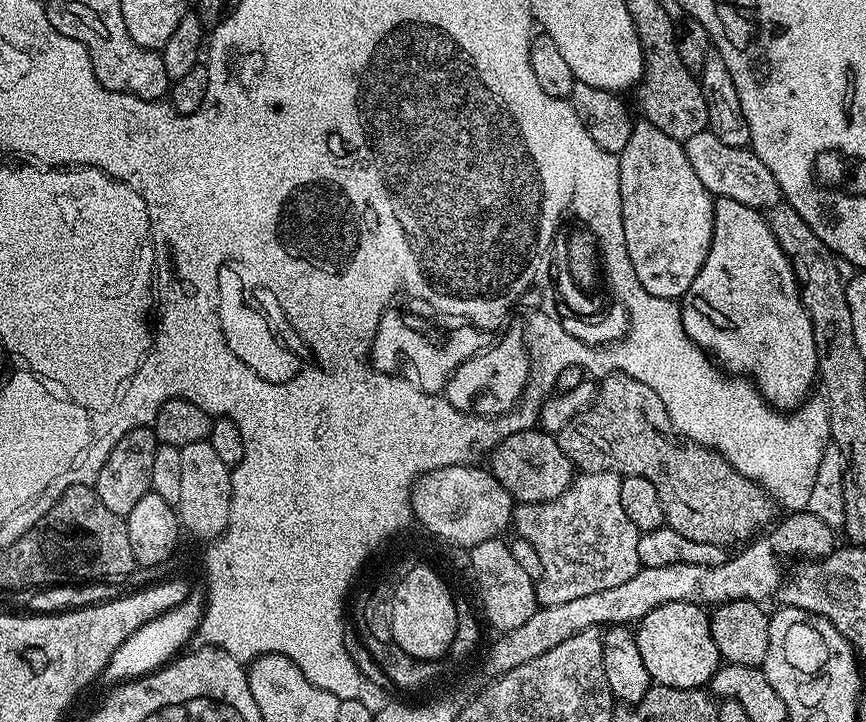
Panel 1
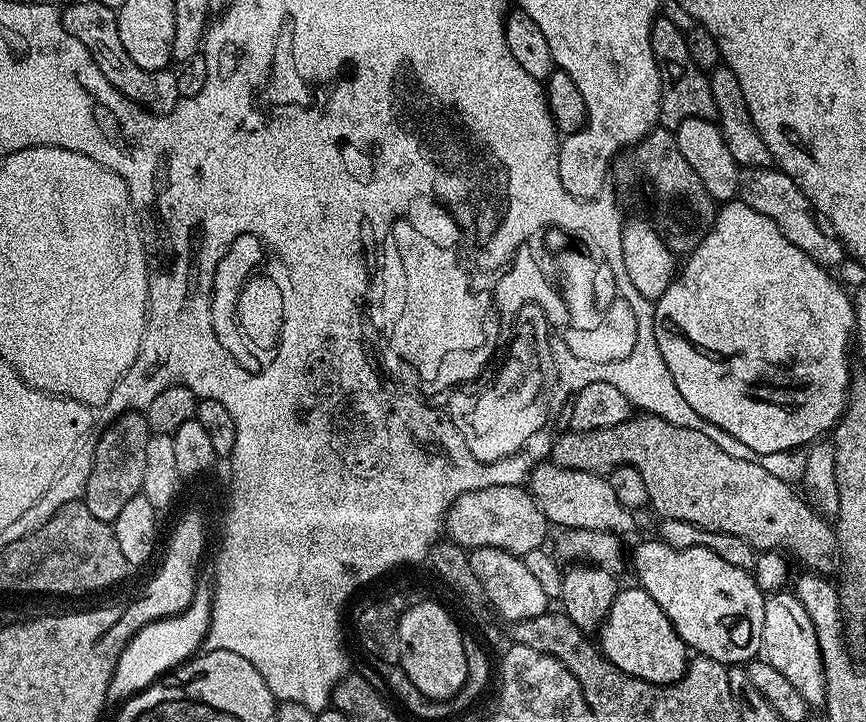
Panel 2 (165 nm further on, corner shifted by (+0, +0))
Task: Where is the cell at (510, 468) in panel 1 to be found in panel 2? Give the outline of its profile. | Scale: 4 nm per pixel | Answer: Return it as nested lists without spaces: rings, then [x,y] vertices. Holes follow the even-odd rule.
[[[551,462],[537,464],[530,473],[530,491],[549,525],[557,529],[594,530],[621,534],[632,524],[633,513],[614,498],[610,482],[599,472],[570,470]]]

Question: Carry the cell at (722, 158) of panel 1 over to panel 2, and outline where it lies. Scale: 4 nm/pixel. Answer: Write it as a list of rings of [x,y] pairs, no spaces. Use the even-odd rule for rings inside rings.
[[[775,167],[741,171],[738,196],[754,210],[758,210],[758,214],[766,214],[766,218],[770,218],[770,222],[774,222],[774,226],[782,230],[787,240],[794,242],[794,246],[798,246],[802,254],[814,258],[814,262],[818,262],[822,267],[836,270],[836,267],[846,260],[844,245],[821,223],[806,194],[802,194],[799,186],[784,172]]]

